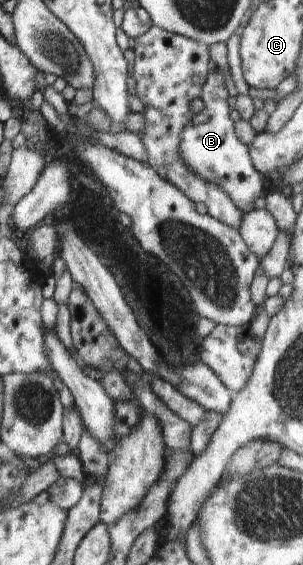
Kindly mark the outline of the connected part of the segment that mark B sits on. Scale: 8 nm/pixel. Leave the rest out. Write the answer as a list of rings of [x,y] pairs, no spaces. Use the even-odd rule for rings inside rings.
[[[210,70],[199,96],[205,104],[204,110],[195,114],[184,127],[179,144],[179,157],[191,171],[204,180],[220,185],[241,212],[247,213],[252,209],[252,202],[262,194],[264,183],[261,174],[250,160],[249,146],[242,144],[235,135],[234,122],[229,117],[231,110],[226,102],[228,96],[224,73]]]

